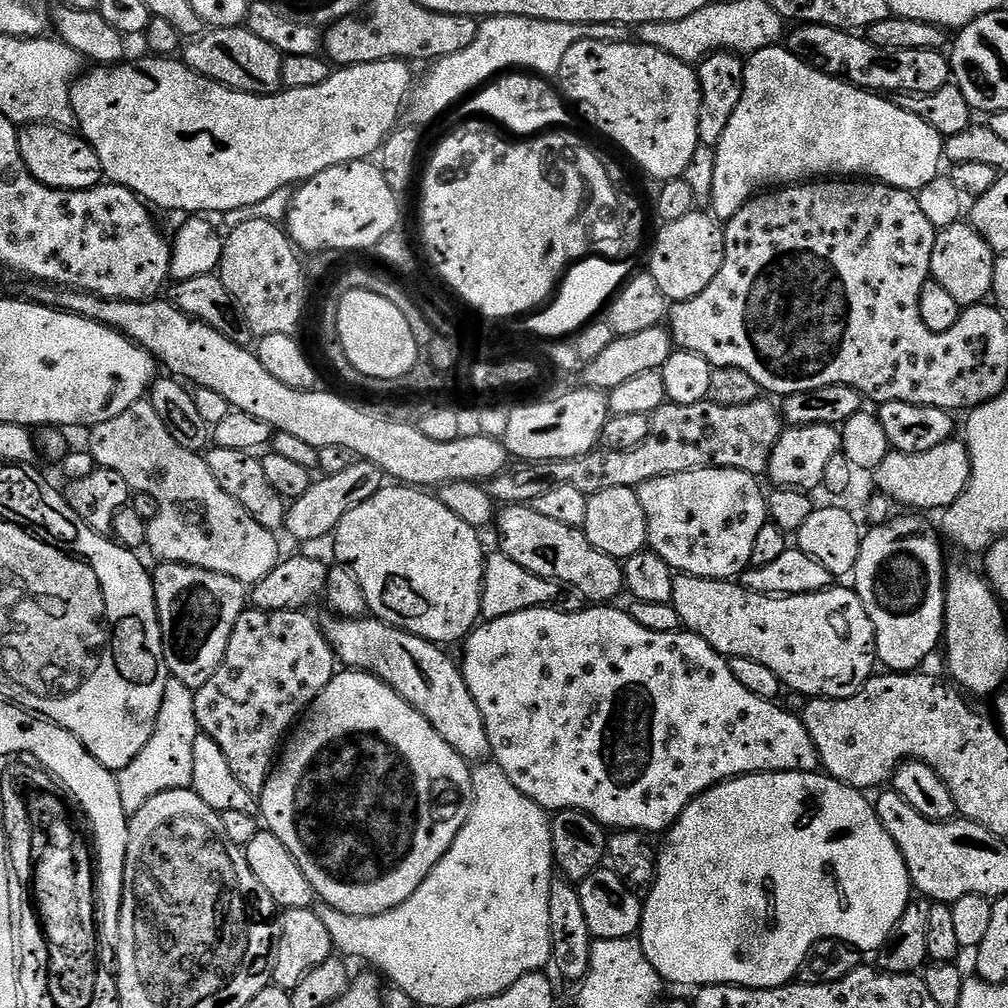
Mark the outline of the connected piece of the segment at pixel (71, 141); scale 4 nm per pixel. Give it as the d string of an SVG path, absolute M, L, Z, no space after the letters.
M30 124L19 133L20 153L30 174L47 188L92 188L101 183L104 171L98 154L75 131L58 124Z

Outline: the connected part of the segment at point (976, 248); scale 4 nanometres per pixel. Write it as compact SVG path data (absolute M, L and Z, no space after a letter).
M961 222L937 231L928 270L931 279L936 280L938 286L943 286L954 297L954 302L960 304L961 309L973 308L975 304L985 303L991 297L996 258L997 253L992 251L982 234L978 234L971 223Z

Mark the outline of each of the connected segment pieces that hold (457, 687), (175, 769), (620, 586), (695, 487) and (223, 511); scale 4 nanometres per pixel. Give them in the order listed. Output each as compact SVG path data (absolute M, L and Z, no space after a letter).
M331 618L320 620L319 628L328 639L337 661L352 670L369 672L386 682L410 706L418 710L450 742L462 759L480 762L490 753L490 742L478 704L466 686L463 673L447 656L445 649L421 636L410 634L405 628L395 628L384 620L375 618Z
M169 678L162 694L162 706L158 710L156 728L150 734L146 746L121 772L115 773L118 794L122 797L122 810L135 814L163 792L173 792L179 788L191 789L194 778L194 742L201 735L194 714L194 692L181 680Z
M528 504L501 507L494 520L495 528L500 535L499 551L543 580L564 583L566 587L589 596L592 602L612 602L619 592L625 591L621 561L602 554L602 550L594 550L581 529L553 522Z
M695 468L670 474L669 476L658 476L643 480L636 488L638 502L642 504L642 514L646 518L646 530L648 531L648 548L663 558L677 573L685 576L697 576L698 578L710 578L711 580L732 580L737 574L749 567L754 550L754 538L758 538L758 530L762 530L764 524L769 523L768 501L765 489L760 489L761 481L755 476L746 474L742 470L730 470L729 468Z
M147 399L139 400L130 410L122 410L118 418L102 422L91 429L87 447L90 449L99 467L110 470L126 478L133 493L145 492L158 500L158 514L148 522L147 551L152 551L157 561L169 564L188 564L192 568L201 568L217 572L239 580L245 586L254 586L270 570L274 570L282 559L280 544L267 532L265 525L248 513L232 496L228 496L218 486L210 470L207 459L199 451L192 451L176 440L176 435L167 428L160 417L160 409L155 403L148 404Z

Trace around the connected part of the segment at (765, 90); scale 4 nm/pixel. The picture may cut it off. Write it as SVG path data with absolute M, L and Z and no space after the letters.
M787 47L758 49L747 57L744 66L744 89L738 110L734 110L722 138L714 146L716 161L710 212L717 220L726 222L761 190L813 178L864 177L917 193L926 182L941 175L944 141L945 137L918 118L918 114L902 110L883 95L855 88L846 80L820 72L805 60L799 60Z

